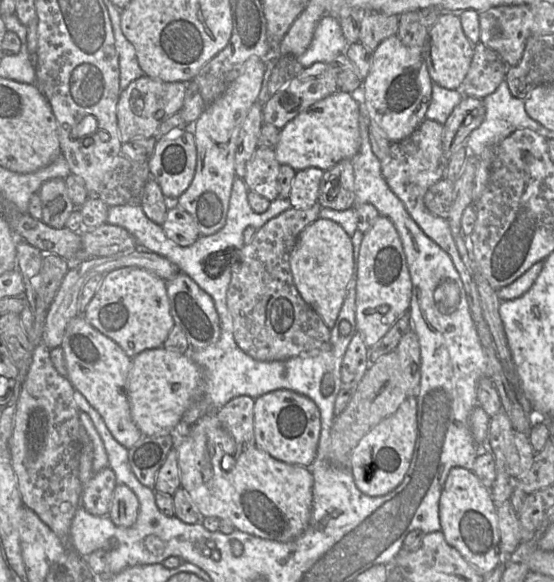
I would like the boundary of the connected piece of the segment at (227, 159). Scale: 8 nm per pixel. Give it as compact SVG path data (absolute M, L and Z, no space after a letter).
M258 56L245 62L240 75L225 92L205 109L194 123L187 123L186 131L194 134L197 162L194 178L187 190L177 198L177 206L193 218L200 236L219 231L226 223L235 174L235 153L242 124L251 106L258 100L265 63Z

